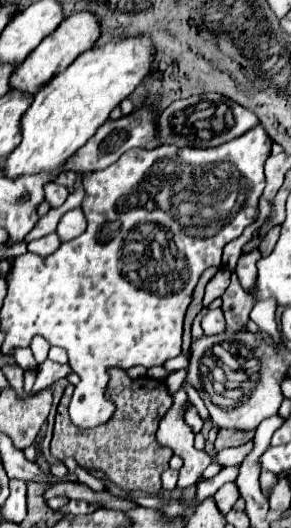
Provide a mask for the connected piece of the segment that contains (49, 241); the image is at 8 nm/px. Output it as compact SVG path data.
M53 233L53 235L41 237L39 241L31 241L31 243L29 243L29 251L31 251L31 253L39 253L39 255L45 257L45 255L53 253L59 245L61 245L61 241L59 241L57 233Z

